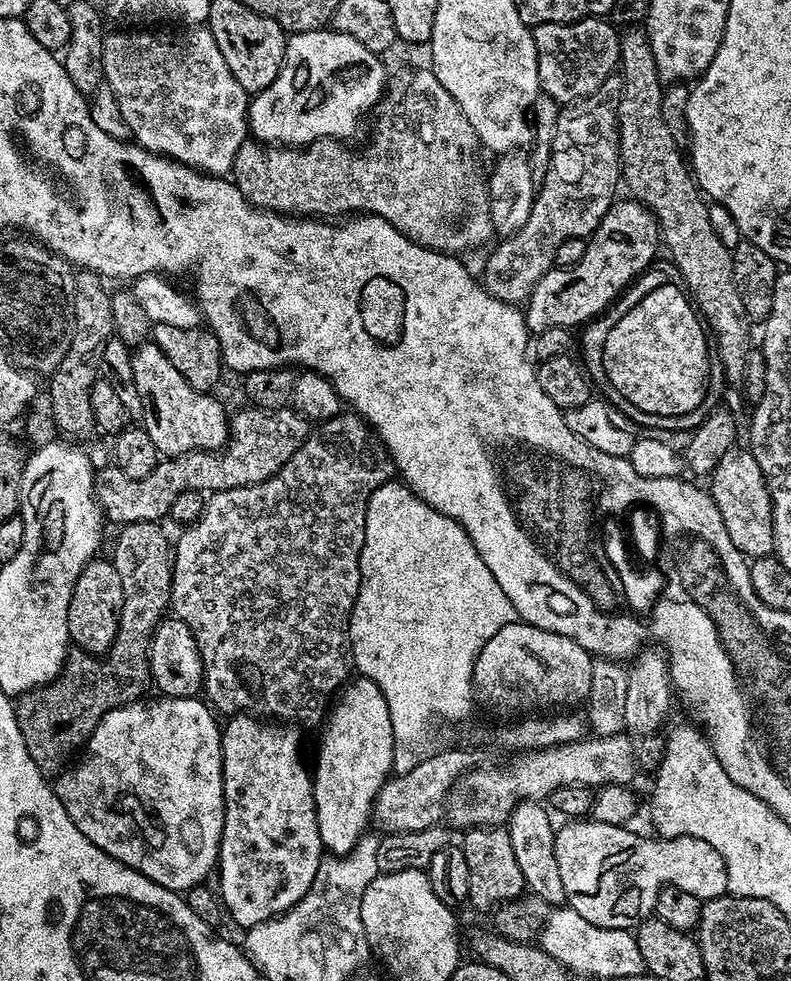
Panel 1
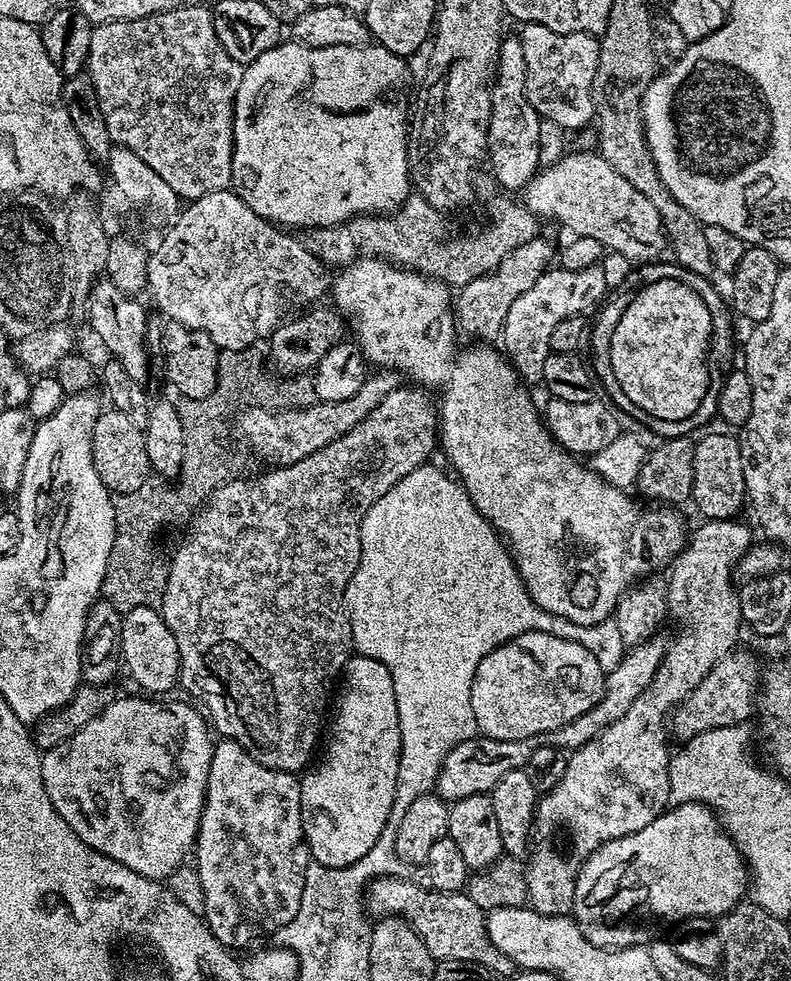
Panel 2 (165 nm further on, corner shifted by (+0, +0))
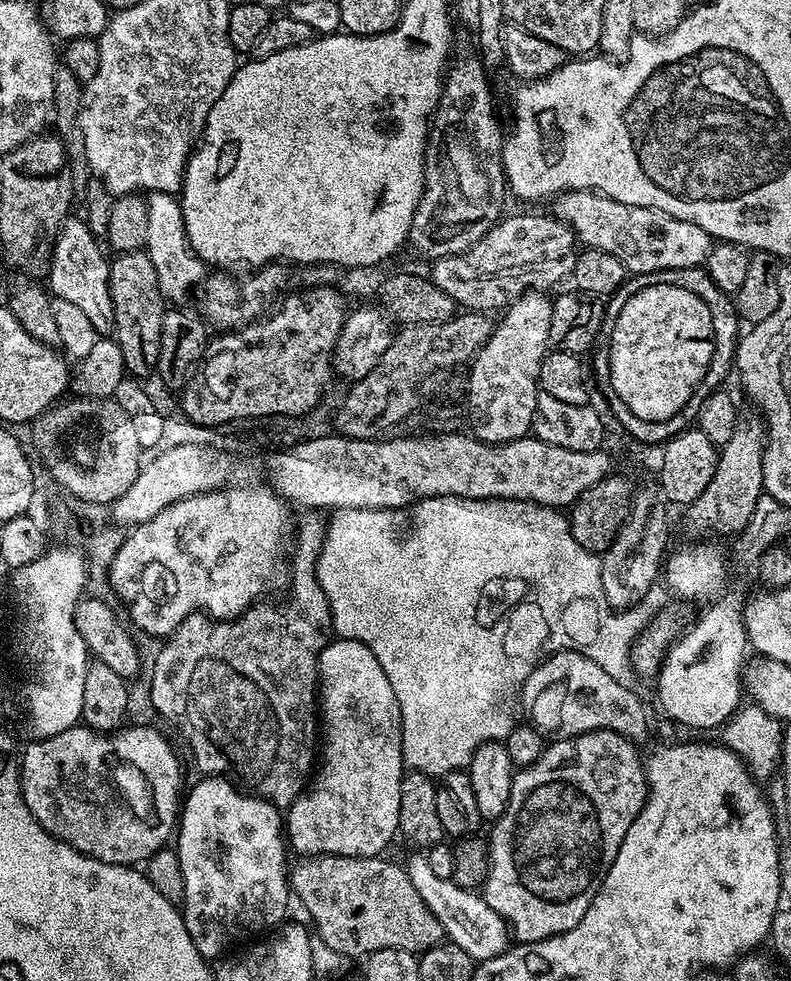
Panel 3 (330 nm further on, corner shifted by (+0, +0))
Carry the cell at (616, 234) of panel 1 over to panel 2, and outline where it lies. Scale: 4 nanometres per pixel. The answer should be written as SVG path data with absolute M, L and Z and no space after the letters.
M597 266L577 272L561 271L560 288L537 286L518 294L518 298L510 306L510 314L506 314L504 329L500 331L498 340L508 363L515 368L521 381L540 380L542 362L546 362L550 351L548 346L550 334L554 334L554 326L558 326L562 318L587 313L589 311L587 308L595 309L605 299L606 288L604 290L602 269L603 267Z

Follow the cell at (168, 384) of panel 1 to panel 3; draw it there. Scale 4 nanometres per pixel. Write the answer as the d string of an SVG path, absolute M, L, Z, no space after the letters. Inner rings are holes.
M65 219L60 226L60 232L56 236L56 242L52 246L52 258L50 267L46 273L50 292L55 299L71 302L79 306L86 314L95 328L95 333L107 335L113 331L113 303L109 294L109 270L111 268L108 258L102 254L97 237L89 234L88 225L83 219ZM76 236L84 236L80 240L80 249L76 249ZM52 283L52 288L51 284Z

